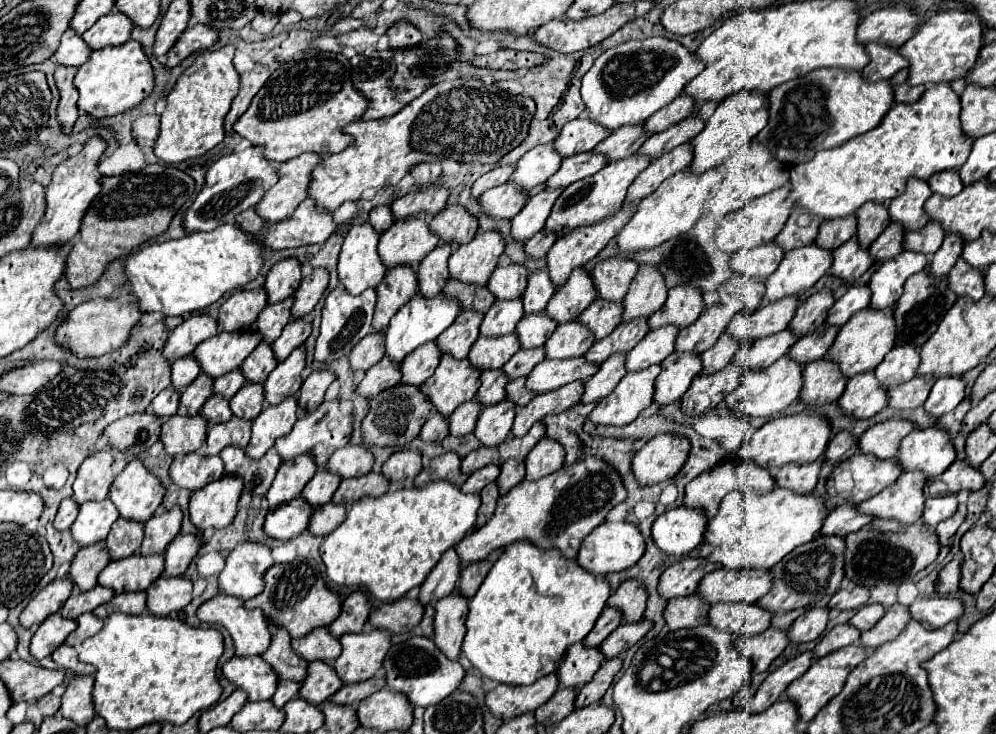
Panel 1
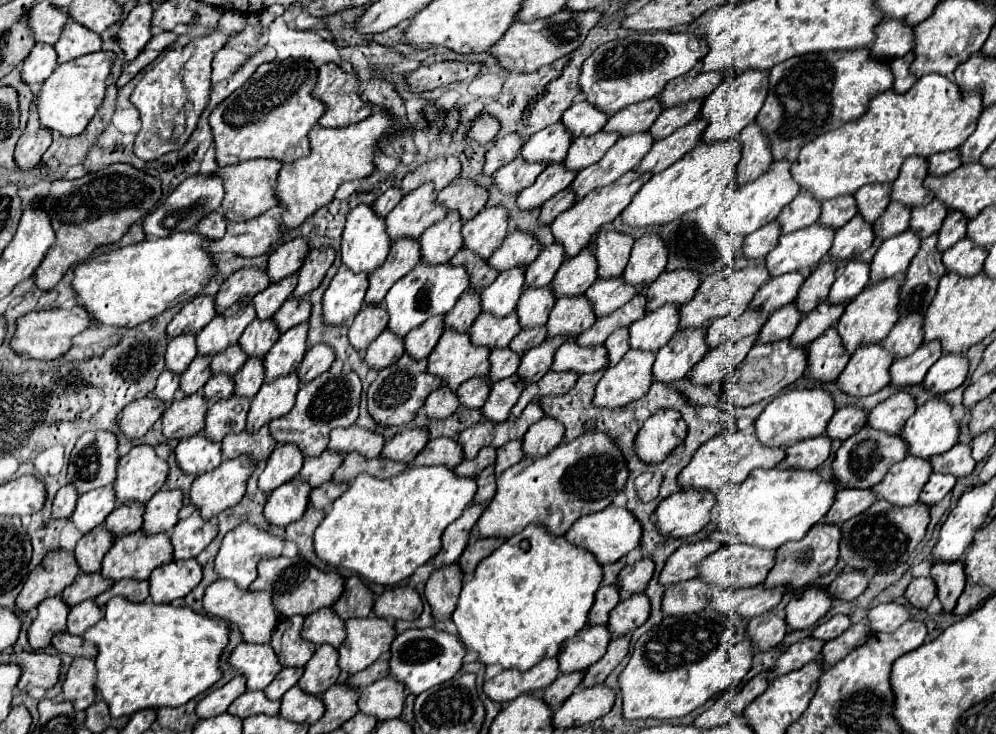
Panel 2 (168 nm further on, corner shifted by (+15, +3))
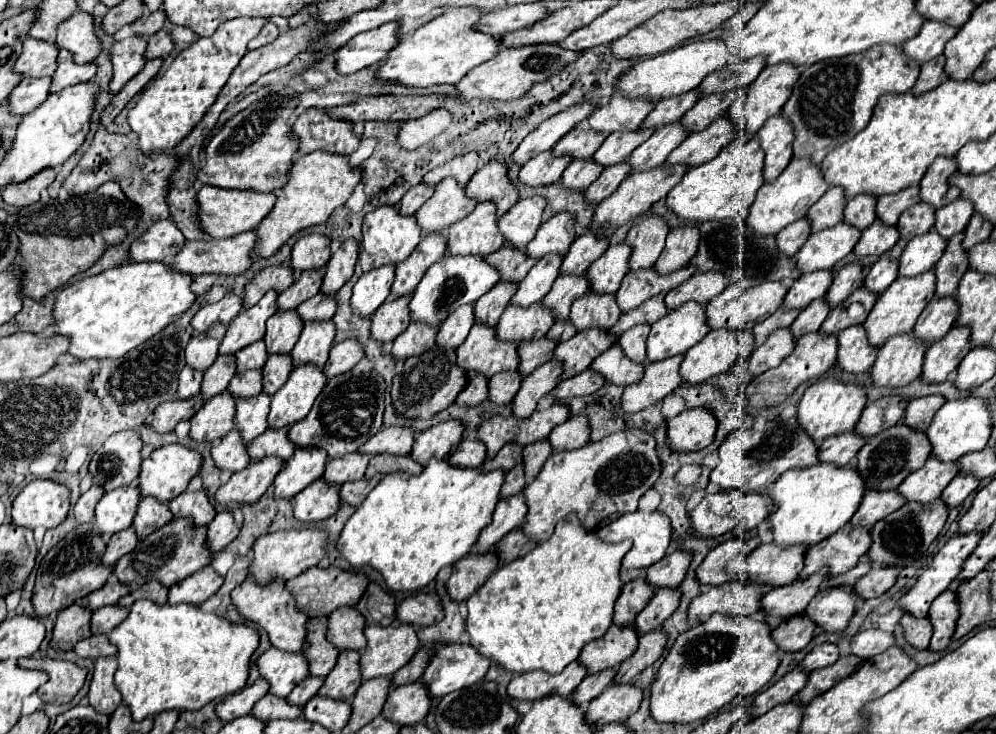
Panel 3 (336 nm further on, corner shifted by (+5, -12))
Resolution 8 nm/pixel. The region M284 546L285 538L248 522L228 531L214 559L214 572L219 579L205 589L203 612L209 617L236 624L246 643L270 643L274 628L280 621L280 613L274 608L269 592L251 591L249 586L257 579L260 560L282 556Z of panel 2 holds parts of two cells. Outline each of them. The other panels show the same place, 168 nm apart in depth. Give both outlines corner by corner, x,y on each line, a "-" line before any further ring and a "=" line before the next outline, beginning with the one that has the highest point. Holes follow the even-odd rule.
244,522
233,527
222,539
221,548
214,559
214,572
219,579
233,580
241,589
249,589
251,583
257,579
260,560
282,556
285,538
271,534
267,530
258,528
255,524
=
218,579
205,589
203,595
204,613
236,624
246,643
270,643
274,628
280,621
280,613
274,608
269,592
241,589
233,580

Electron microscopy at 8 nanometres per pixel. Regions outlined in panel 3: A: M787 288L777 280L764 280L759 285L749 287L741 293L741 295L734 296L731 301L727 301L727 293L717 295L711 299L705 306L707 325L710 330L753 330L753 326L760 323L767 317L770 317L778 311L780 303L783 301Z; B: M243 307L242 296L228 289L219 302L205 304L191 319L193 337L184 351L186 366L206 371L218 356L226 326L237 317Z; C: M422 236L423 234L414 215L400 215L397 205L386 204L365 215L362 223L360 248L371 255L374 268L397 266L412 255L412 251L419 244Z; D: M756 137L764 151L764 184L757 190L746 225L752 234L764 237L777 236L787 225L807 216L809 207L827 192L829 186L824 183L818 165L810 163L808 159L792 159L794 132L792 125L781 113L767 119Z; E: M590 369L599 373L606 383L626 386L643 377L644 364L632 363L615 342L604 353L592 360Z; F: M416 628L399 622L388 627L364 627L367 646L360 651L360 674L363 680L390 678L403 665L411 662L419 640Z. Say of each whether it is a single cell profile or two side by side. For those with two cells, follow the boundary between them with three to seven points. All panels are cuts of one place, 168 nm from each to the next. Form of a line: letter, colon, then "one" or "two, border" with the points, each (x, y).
A: one
B: two, border (225, 326), (216, 323), (202, 333), (194, 334)
C: one
D: two, border (792, 160), (773, 180), (764, 183)
E: one
F: one

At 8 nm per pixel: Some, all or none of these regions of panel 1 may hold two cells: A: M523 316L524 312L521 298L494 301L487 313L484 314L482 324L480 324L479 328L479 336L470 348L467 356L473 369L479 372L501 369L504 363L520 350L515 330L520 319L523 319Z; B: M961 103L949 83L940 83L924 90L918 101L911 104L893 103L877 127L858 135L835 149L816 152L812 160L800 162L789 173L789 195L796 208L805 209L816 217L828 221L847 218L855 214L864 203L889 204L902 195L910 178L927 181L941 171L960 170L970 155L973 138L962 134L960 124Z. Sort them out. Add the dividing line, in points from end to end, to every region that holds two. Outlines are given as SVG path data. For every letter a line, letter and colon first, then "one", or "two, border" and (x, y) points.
A: two, border (514, 333), (510, 332), (495, 337), (479, 336)
B: one

